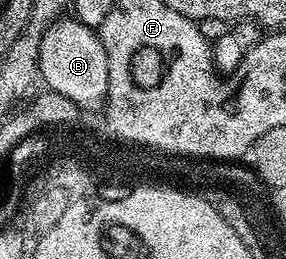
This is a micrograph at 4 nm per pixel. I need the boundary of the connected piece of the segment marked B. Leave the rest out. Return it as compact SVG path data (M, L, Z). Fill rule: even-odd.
M75 16L56 18L41 40L39 72L50 89L61 92L61 96L69 96L69 100L76 102L84 111L94 111L106 100L109 81L107 53L96 27L86 26Z

